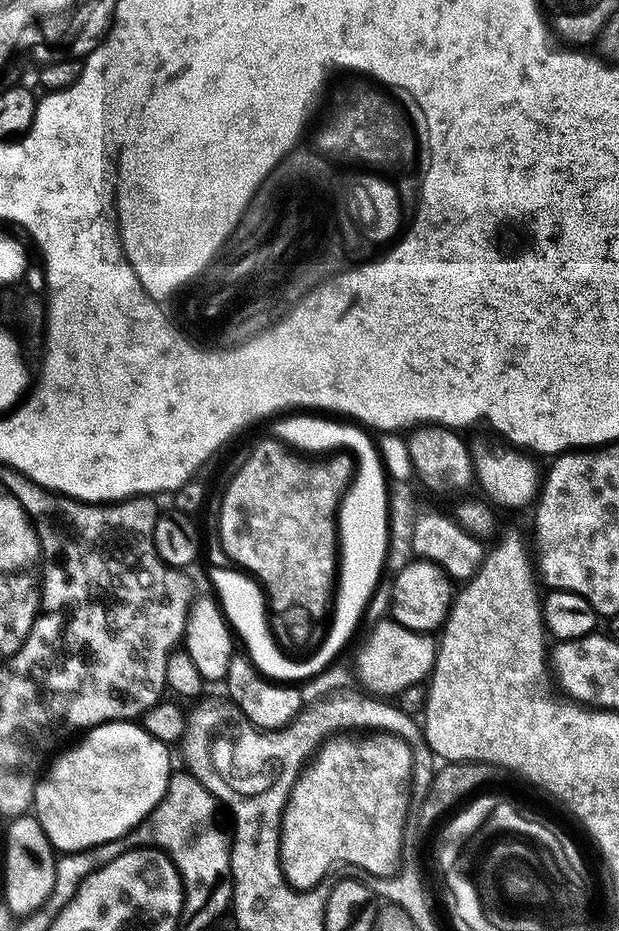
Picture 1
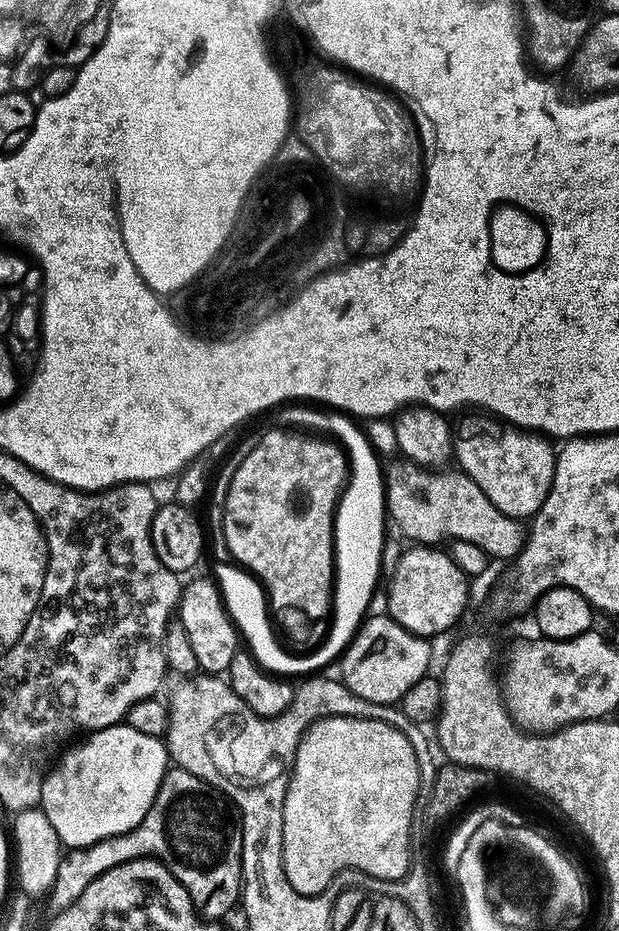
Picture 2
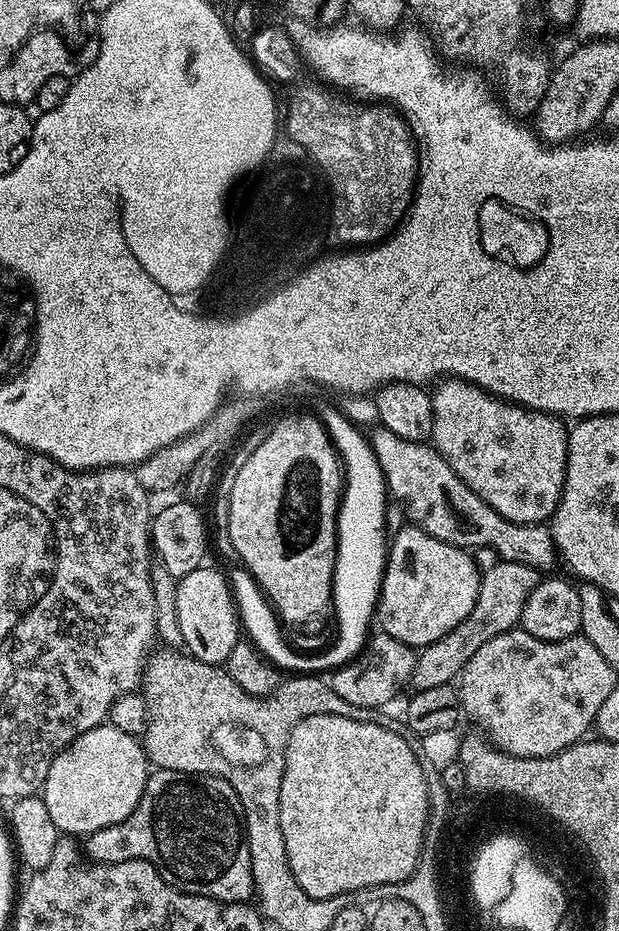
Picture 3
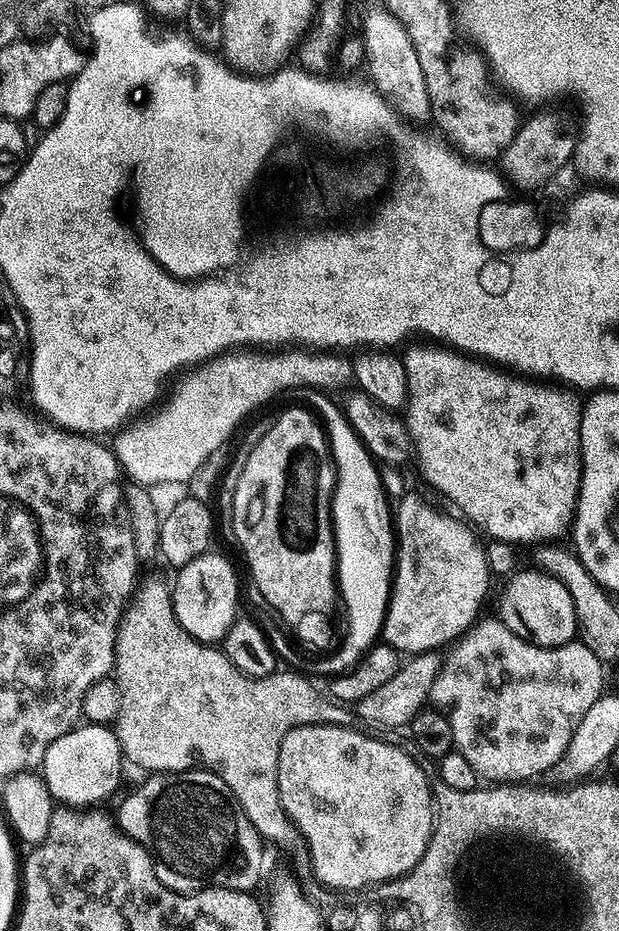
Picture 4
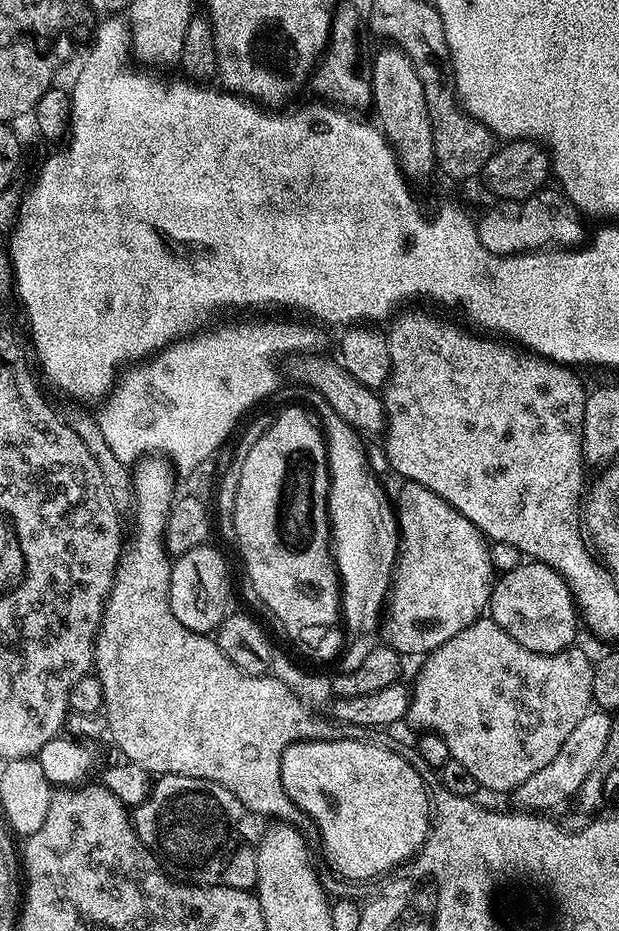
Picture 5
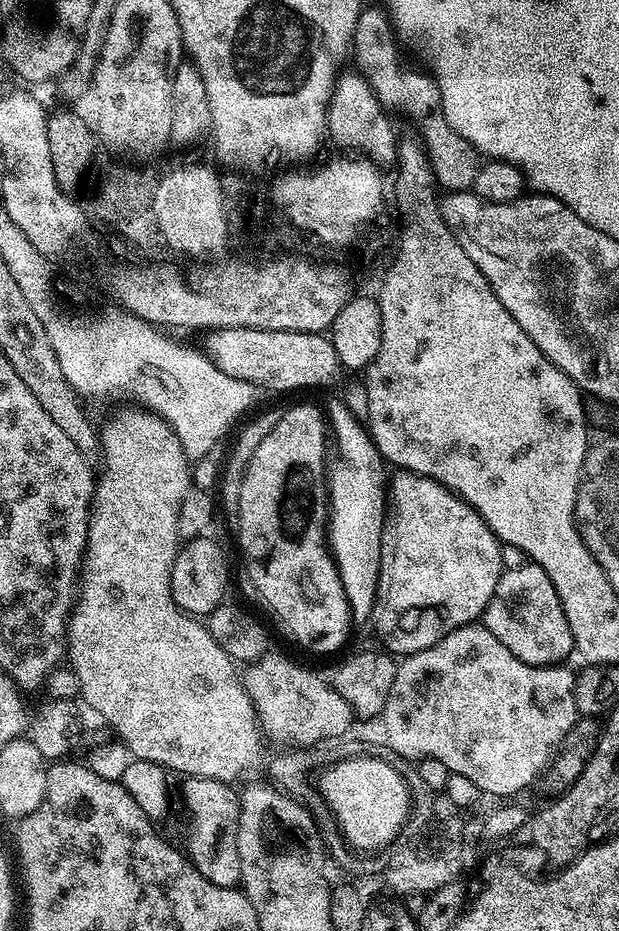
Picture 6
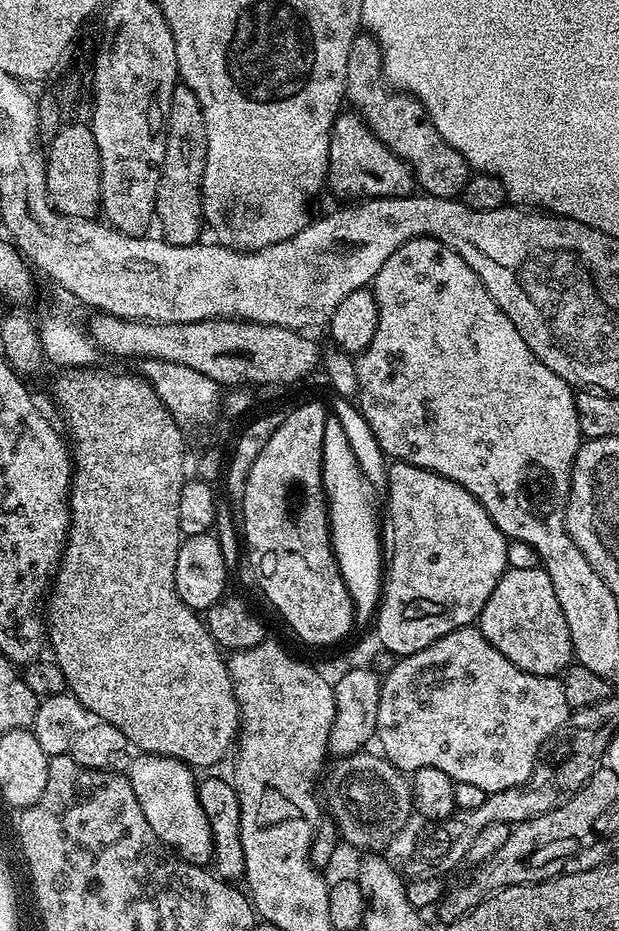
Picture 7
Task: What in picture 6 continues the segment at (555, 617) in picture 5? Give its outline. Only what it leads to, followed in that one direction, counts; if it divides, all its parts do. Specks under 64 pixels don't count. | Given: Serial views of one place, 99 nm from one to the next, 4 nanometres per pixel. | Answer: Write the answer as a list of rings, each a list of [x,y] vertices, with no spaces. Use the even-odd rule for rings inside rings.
[[[525,562],[518,566],[518,570],[506,568],[501,571],[482,623],[494,638],[498,638],[498,642],[502,642],[502,646],[506,646],[506,650],[510,650],[510,654],[514,654],[514,658],[522,658],[522,662],[527,664],[558,664],[567,661],[568,655],[573,655],[570,626],[558,590],[554,590],[554,582],[546,570],[537,564]]]

